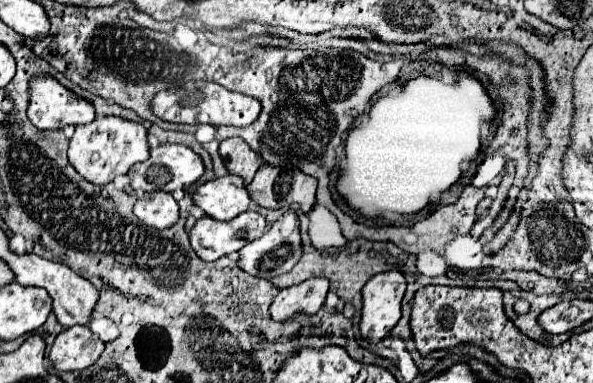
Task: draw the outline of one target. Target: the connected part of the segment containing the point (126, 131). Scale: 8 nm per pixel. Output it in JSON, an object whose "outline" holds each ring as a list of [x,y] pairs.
{"outline":[[[117,115],[97,117],[89,125],[77,125],[67,155],[69,155],[69,163],[77,169],[79,175],[83,175],[87,181],[95,185],[105,185],[111,183],[115,175],[129,173],[129,169],[135,163],[149,159],[147,129],[141,123]]]}

